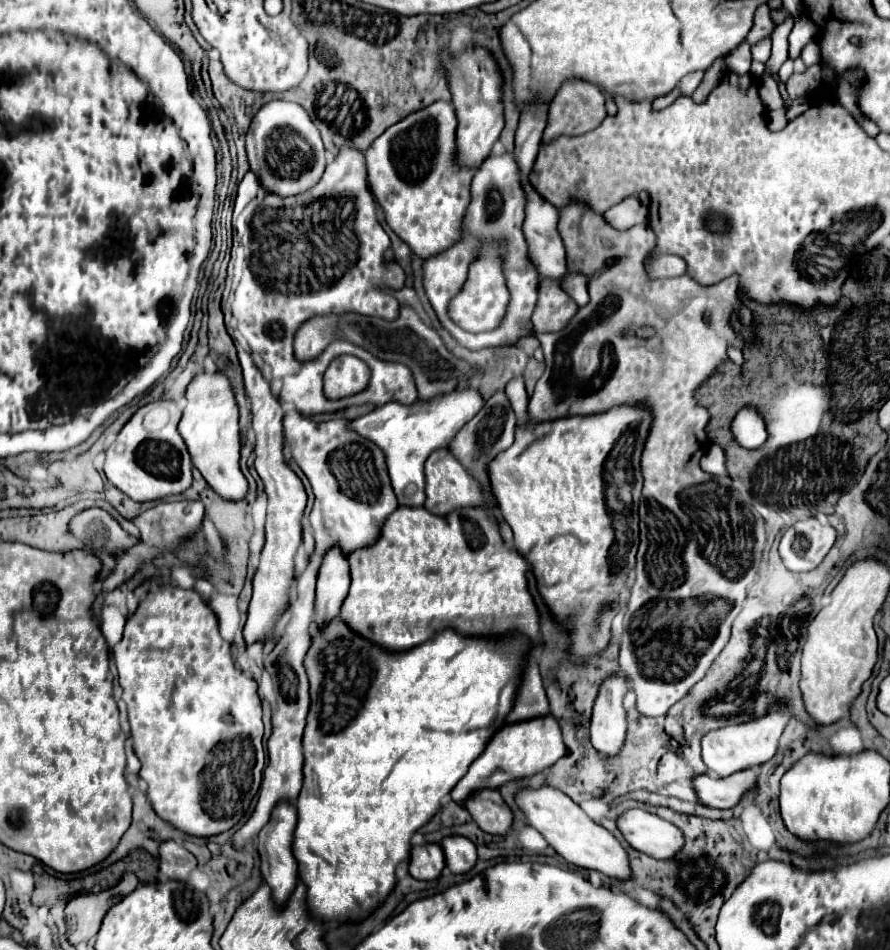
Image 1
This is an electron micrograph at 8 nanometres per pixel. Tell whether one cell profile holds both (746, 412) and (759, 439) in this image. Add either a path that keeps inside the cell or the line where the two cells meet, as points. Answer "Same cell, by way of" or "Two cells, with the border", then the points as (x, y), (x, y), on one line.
Same cell, by way of (747, 428)

